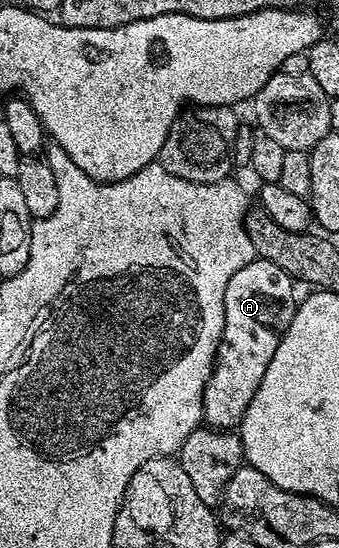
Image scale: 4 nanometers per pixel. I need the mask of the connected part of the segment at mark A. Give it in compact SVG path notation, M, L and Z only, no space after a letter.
M259 257L233 272L233 280L225 288L225 328L203 393L203 422L210 429L234 431L242 422L249 400L257 396L269 360L295 315L295 287L285 269Z

